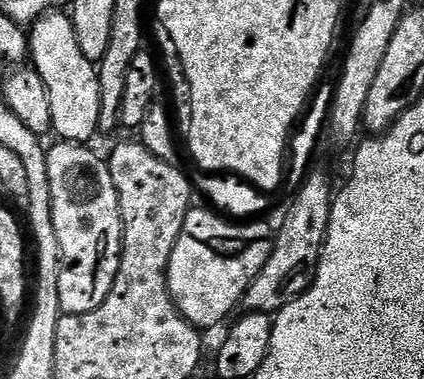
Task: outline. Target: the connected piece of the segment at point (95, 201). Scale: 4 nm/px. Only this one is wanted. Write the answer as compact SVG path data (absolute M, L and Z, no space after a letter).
M57 142L54 148L48 149L47 178L51 178L51 214L55 222L55 234L59 238L59 250L61 251L61 269L59 270L59 302L61 311L67 316L82 316L91 310L95 310L111 294L111 286L117 277L117 271L121 265L121 211L119 210L119 198L115 190L115 182L111 182L108 163L101 160L85 144L70 144L68 142Z

